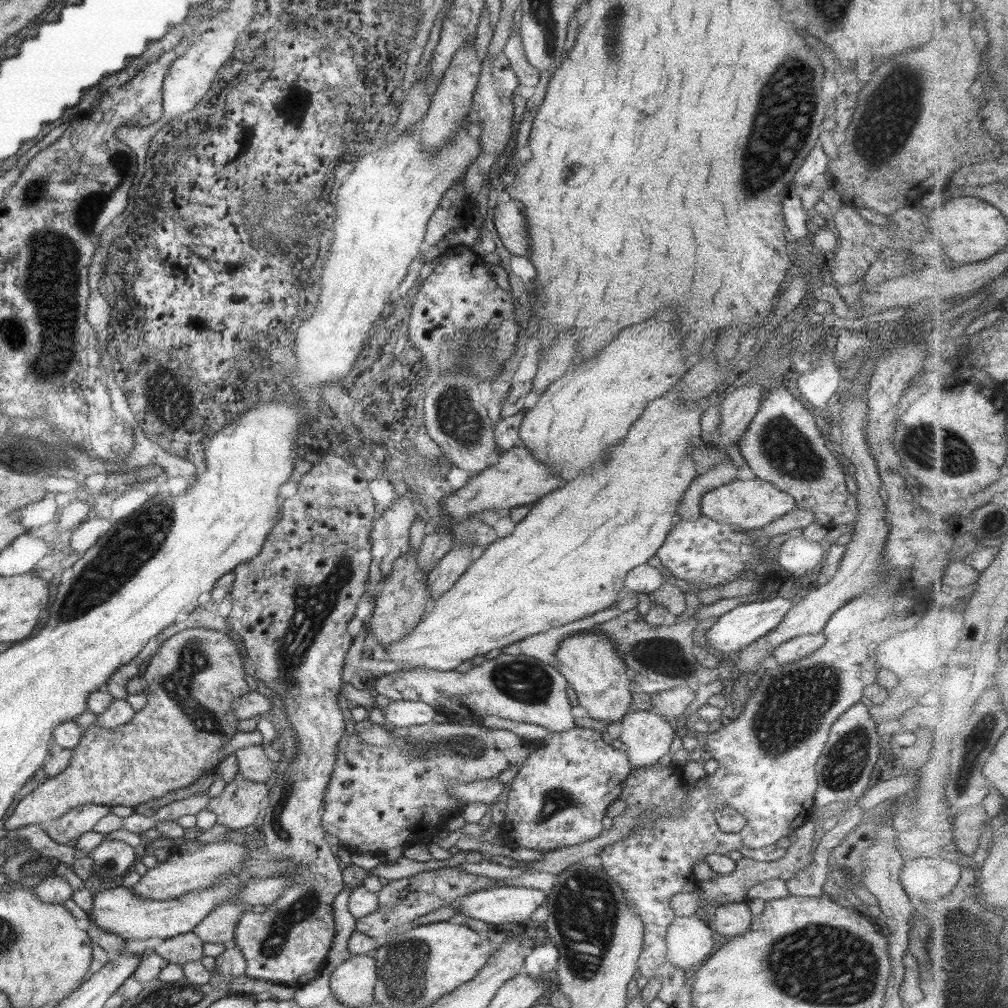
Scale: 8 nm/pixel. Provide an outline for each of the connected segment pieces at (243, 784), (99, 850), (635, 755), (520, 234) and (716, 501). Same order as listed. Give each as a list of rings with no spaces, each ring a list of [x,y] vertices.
[[[237,772],[229,783],[225,783],[223,790],[217,798],[210,799],[205,810],[216,817],[216,823],[225,826],[228,830],[253,829],[253,821],[257,814],[265,809],[264,803],[268,799],[269,788],[265,783],[247,780]]]
[[[103,839],[88,856],[91,858],[91,877],[101,884],[120,885],[133,866],[135,854],[125,842]]]
[[[629,710],[621,720],[619,739],[625,745],[625,757],[633,769],[655,765],[669,752],[673,737],[672,725],[649,710]]]
[[[509,199],[505,203],[495,205],[493,212],[494,227],[509,254],[529,256],[529,236],[523,203]]]
[[[755,477],[750,480],[735,479],[727,484],[719,485],[719,488],[711,489],[704,494],[699,506],[702,515],[709,519],[751,531],[773,522],[776,518],[793,510],[796,505],[787,493]]]

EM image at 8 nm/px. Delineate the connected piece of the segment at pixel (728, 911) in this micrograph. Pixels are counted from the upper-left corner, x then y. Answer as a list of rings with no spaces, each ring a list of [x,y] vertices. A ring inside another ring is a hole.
[[[747,902],[725,903],[715,907],[713,929],[717,934],[730,938],[747,932],[752,921]]]

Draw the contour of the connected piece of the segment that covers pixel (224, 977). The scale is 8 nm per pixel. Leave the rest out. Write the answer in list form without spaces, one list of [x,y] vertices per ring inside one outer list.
[[[234,942],[225,945],[225,950],[215,957],[215,970],[210,973],[208,984],[215,991],[225,991],[225,994],[231,994],[229,979],[239,977],[244,974],[245,959],[239,948]]]

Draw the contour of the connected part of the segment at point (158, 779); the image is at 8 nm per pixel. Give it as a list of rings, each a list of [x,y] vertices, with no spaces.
[[[187,628],[185,630],[181,630],[181,632],[177,631],[177,634],[165,639],[162,642],[162,645],[156,649],[153,656],[151,656],[151,658],[147,661],[147,668],[144,670],[143,676],[148,684],[145,705],[139,711],[134,712],[129,722],[119,725],[114,729],[99,727],[94,723],[93,727],[92,725],[89,726],[89,729],[85,727],[85,731],[83,731],[83,735],[81,735],[79,743],[72,748],[73,755],[71,755],[71,759],[69,759],[67,767],[63,769],[63,772],[60,772],[54,777],[45,777],[43,782],[37,788],[34,788],[29,794],[27,794],[27,796],[19,801],[17,806],[15,806],[15,810],[13,810],[12,816],[5,820],[4,827],[6,831],[14,830],[16,832],[27,825],[39,825],[42,822],[59,818],[59,816],[62,816],[63,814],[70,812],[73,808],[82,806],[83,804],[109,807],[121,805],[134,809],[137,805],[143,804],[148,800],[152,801],[152,799],[161,798],[164,795],[167,795],[167,793],[171,792],[171,790],[173,792],[173,790],[177,790],[177,788],[183,788],[193,784],[199,776],[203,776],[203,774],[205,774],[207,770],[211,769],[213,765],[218,764],[217,759],[219,759],[220,762],[222,759],[227,757],[221,754],[221,747],[223,747],[223,743],[229,741],[229,739],[231,739],[231,737],[239,731],[237,730],[237,723],[239,720],[235,718],[235,714],[233,714],[233,710],[231,710],[231,703],[233,703],[235,699],[239,699],[239,697],[251,691],[244,680],[244,674],[243,658],[240,656],[237,646],[233,644],[231,638],[229,638],[227,634],[217,630],[211,630],[209,628]]]

